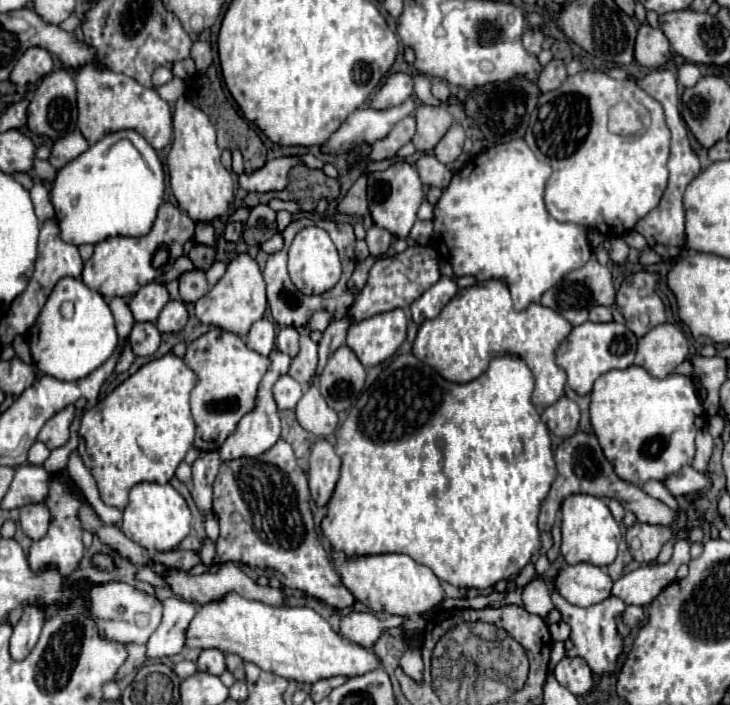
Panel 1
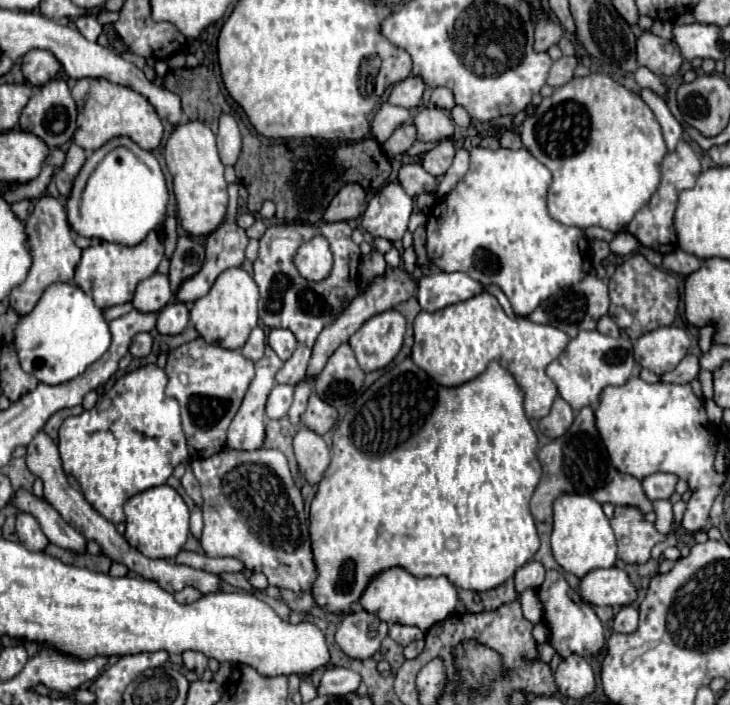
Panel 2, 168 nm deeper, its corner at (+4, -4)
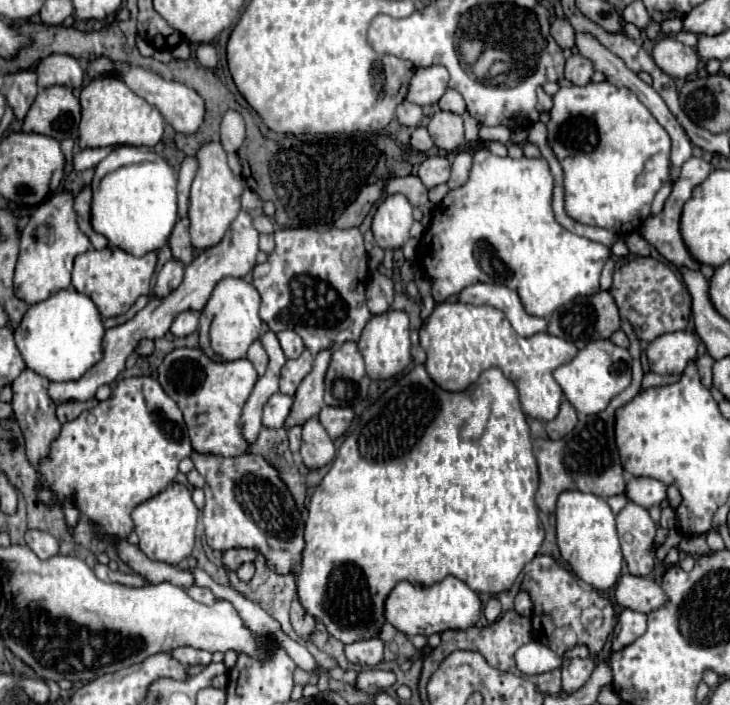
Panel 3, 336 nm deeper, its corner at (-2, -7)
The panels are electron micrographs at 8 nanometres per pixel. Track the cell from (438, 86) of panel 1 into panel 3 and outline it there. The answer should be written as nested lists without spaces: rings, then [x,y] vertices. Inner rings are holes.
[[[448,89],[448,91],[440,97],[438,107],[440,107],[442,111],[450,111],[450,113],[456,113],[456,115],[462,115],[462,113],[466,111],[466,103],[464,103],[462,95],[460,95],[458,91],[454,91],[454,89]]]

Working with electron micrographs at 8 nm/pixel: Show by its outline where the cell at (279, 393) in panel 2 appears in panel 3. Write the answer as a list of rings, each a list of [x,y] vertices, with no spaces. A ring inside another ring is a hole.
[[[276,393],[268,399],[268,403],[264,405],[264,417],[262,417],[262,423],[266,427],[272,427],[272,429],[278,429],[278,427],[284,427],[288,415],[290,415],[290,409],[292,409],[292,403],[294,399],[290,395],[282,395],[282,393]]]

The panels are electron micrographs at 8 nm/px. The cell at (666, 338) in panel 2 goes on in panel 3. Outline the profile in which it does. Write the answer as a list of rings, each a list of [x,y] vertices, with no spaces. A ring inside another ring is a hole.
[[[674,331],[656,337],[648,347],[648,363],[654,373],[682,373],[696,359],[698,339],[692,331]]]

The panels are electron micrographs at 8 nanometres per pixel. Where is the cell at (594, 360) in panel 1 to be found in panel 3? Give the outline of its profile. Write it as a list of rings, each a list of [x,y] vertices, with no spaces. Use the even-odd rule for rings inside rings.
[[[608,339],[590,341],[584,349],[578,351],[578,355],[570,363],[564,363],[554,371],[554,379],[562,387],[566,399],[576,407],[576,411],[584,415],[594,415],[606,409],[610,399],[630,385],[632,355],[628,349],[622,349]]]

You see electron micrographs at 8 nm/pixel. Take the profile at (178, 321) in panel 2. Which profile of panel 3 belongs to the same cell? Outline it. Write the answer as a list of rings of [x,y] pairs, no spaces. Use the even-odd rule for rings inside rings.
[[[184,311],[184,313],[180,313],[174,319],[174,323],[170,327],[170,333],[174,337],[186,337],[186,335],[190,335],[190,333],[196,331],[198,319],[200,319],[200,311]]]

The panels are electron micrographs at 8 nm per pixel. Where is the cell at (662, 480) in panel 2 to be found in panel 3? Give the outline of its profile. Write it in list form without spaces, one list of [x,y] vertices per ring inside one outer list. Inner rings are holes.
[[[638,477],[630,479],[626,485],[626,497],[642,507],[652,507],[660,505],[666,499],[666,485],[658,479],[648,479],[648,477]]]

